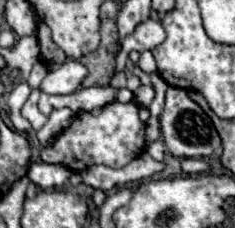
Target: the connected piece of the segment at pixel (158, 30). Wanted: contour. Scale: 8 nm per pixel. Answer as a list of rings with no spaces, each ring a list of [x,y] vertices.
[[[148,18],[146,22],[140,22],[136,26],[136,30],[132,34],[128,34],[122,42],[122,52],[118,54],[118,70],[122,70],[126,54],[130,50],[138,50],[138,52],[154,50],[158,44],[162,44],[164,38],[166,38],[166,34],[164,34],[164,28],[158,20]]]

